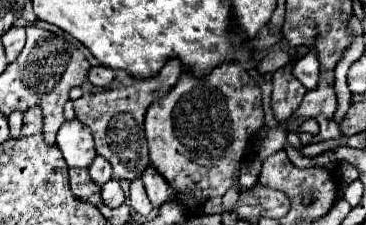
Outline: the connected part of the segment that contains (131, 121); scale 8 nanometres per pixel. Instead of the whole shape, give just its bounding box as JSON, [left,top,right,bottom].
[74,59,184,181]

